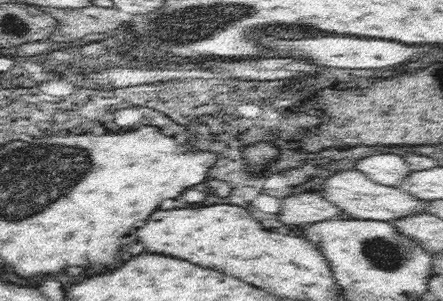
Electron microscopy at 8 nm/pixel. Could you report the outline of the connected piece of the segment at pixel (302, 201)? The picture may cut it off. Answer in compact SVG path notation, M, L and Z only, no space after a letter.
M308 191L281 199L281 221L287 225L313 225L325 219L335 219L342 210L323 196L323 192Z

